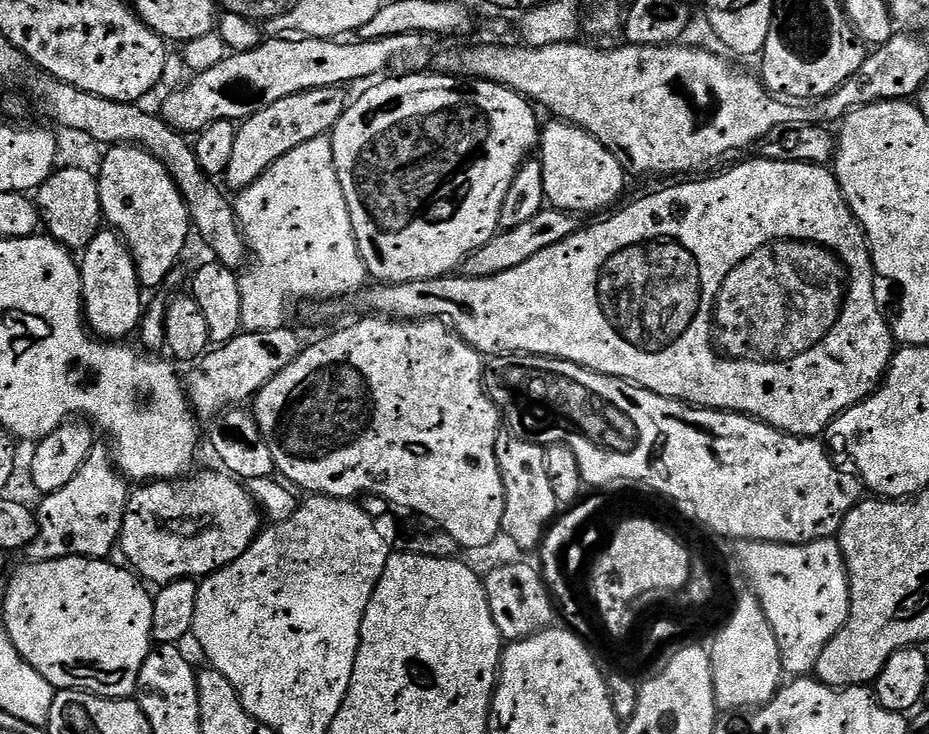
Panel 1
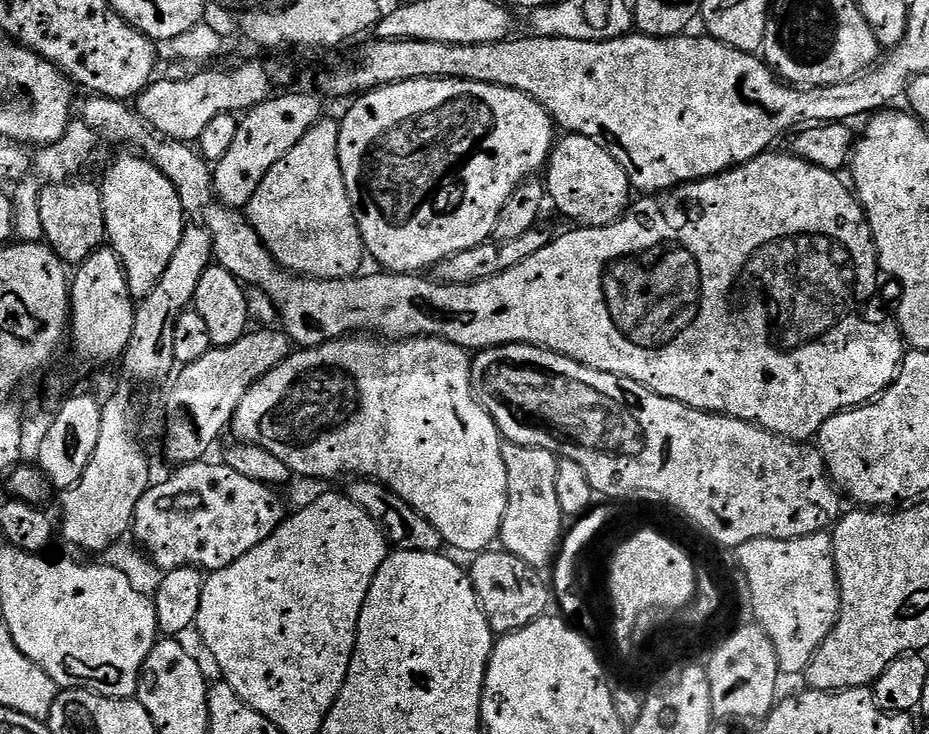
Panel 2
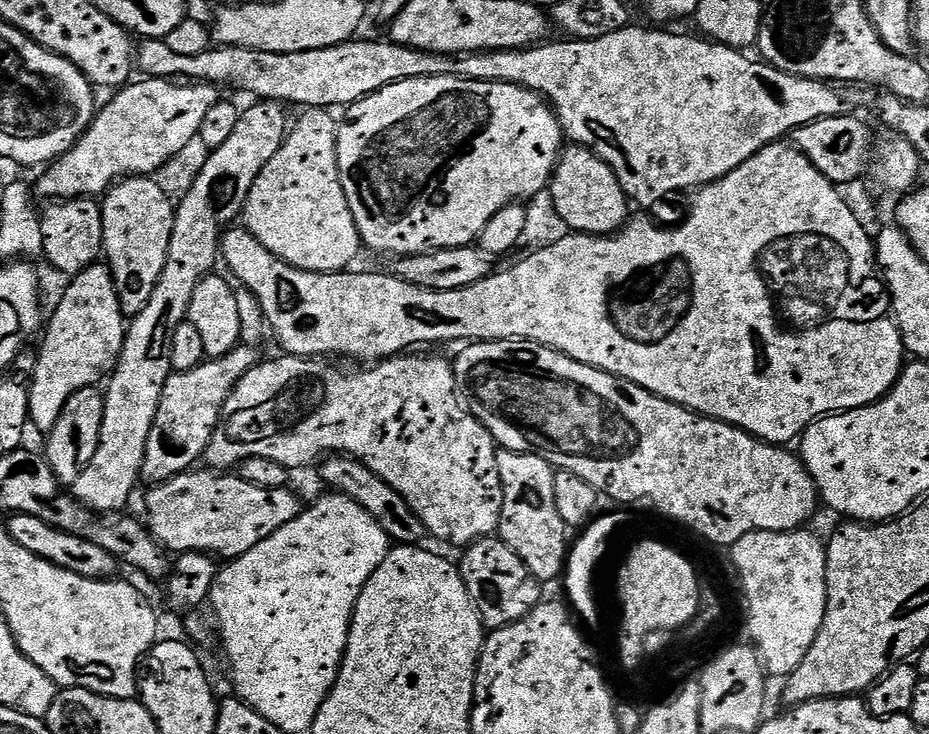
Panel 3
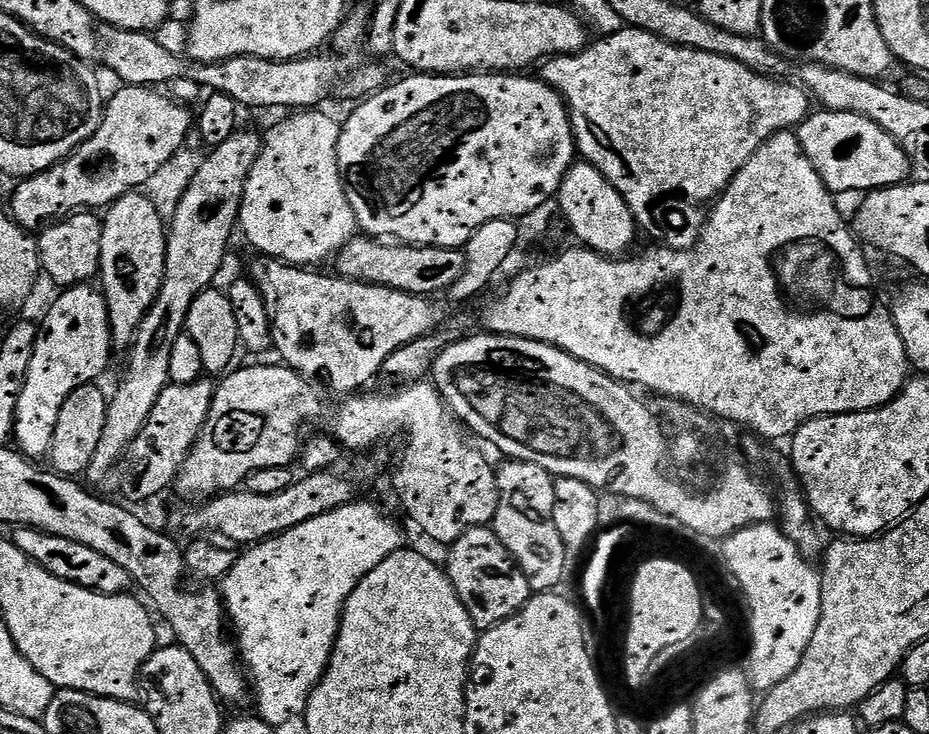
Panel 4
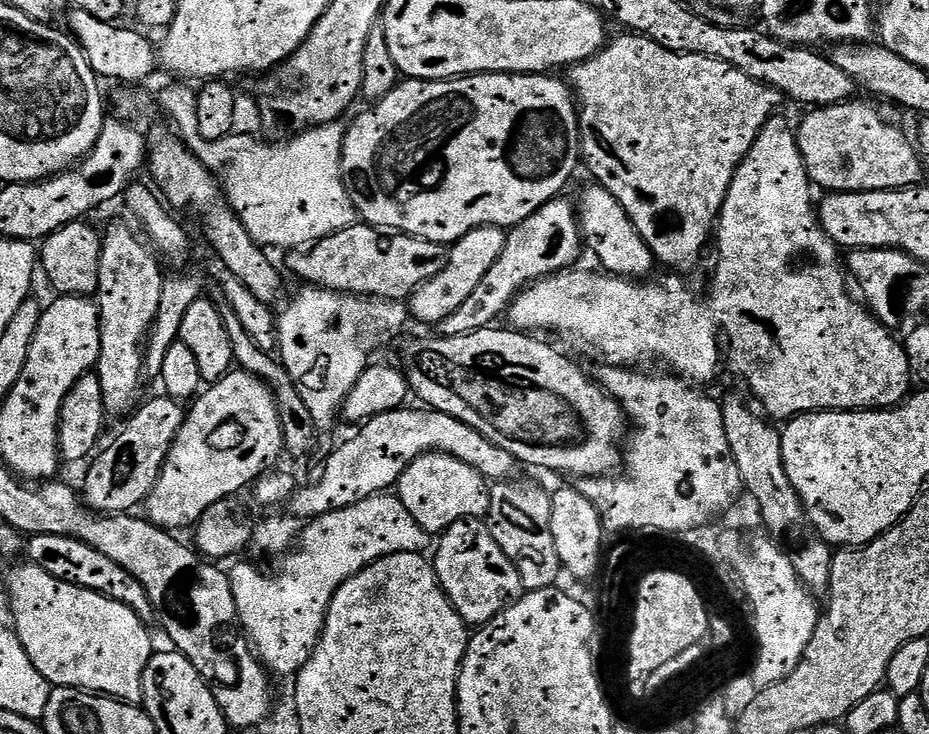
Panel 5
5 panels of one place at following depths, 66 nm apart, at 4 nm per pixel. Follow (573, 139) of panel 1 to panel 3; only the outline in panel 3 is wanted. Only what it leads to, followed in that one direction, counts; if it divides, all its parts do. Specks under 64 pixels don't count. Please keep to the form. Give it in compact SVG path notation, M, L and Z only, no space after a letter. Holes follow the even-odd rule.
M568 146L561 151L560 163L552 173L550 191L556 211L573 233L607 236L619 232L630 219L630 201L614 170L588 148Z

